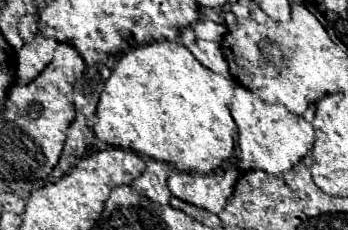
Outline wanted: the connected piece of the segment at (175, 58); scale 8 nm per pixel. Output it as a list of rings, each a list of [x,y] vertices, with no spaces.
[[[180,42],[142,44],[114,66],[100,92],[92,130],[110,146],[172,164],[179,171],[209,174],[232,154],[230,96],[232,82],[206,70]]]

